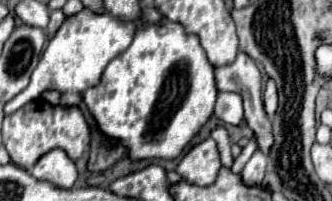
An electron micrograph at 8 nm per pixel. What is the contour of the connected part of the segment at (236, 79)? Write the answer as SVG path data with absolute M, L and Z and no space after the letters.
M238 53L236 61L228 67L214 67L214 77L218 91L236 91L242 95L248 125L258 135L258 147L268 153L274 141L270 133L272 123L262 105L262 75L256 63L248 55Z

